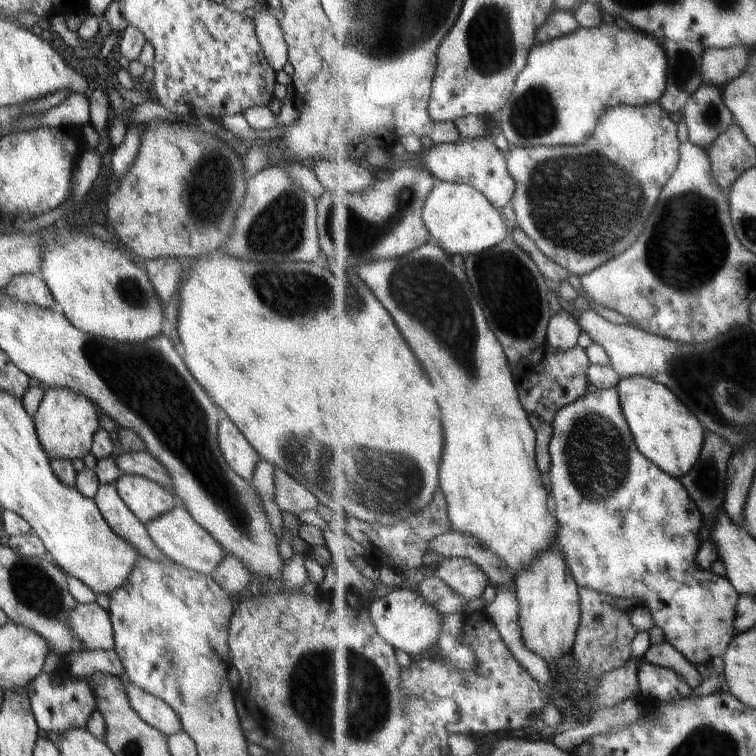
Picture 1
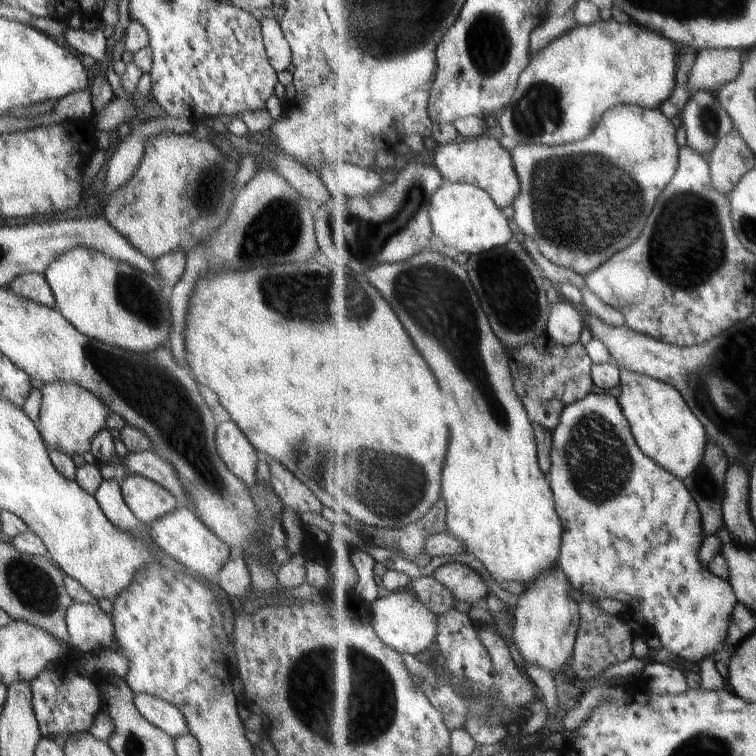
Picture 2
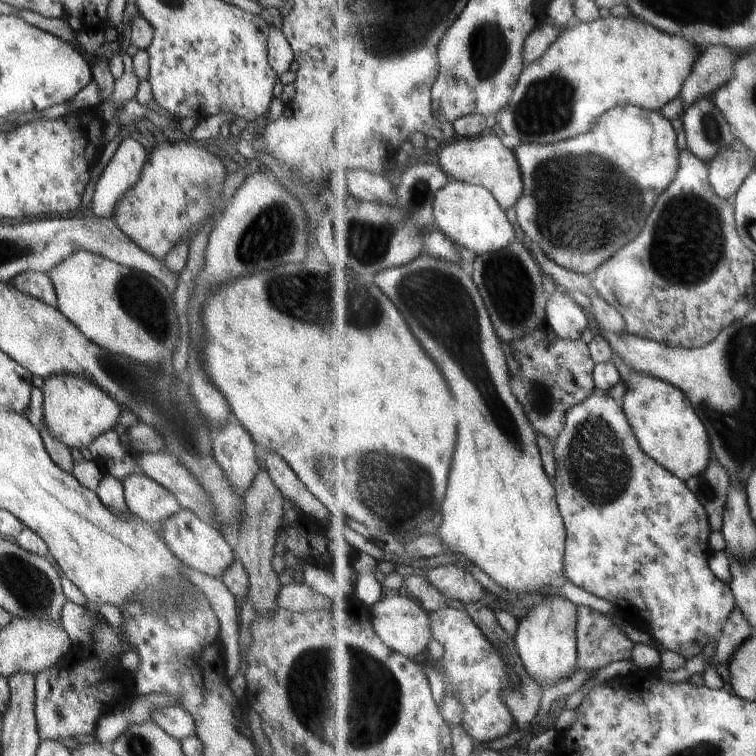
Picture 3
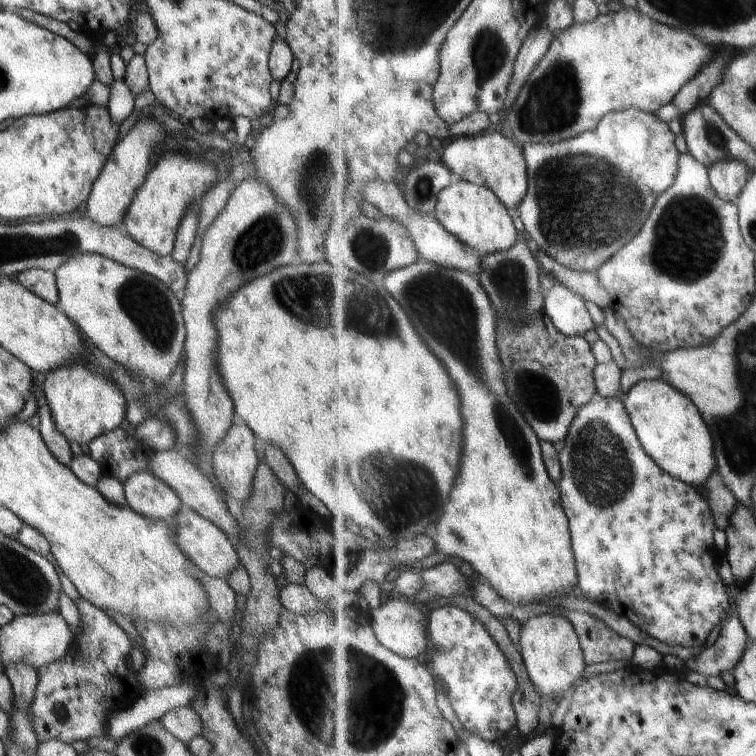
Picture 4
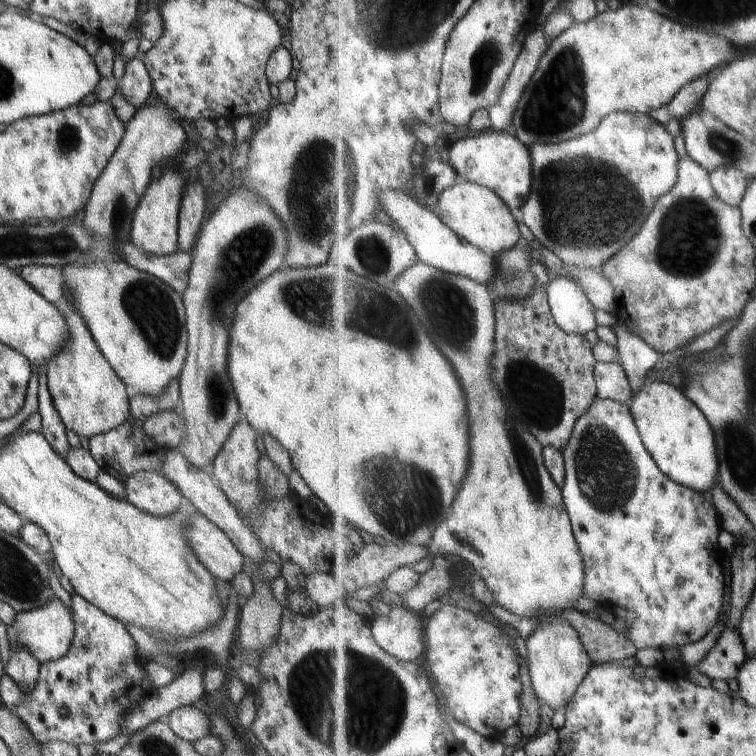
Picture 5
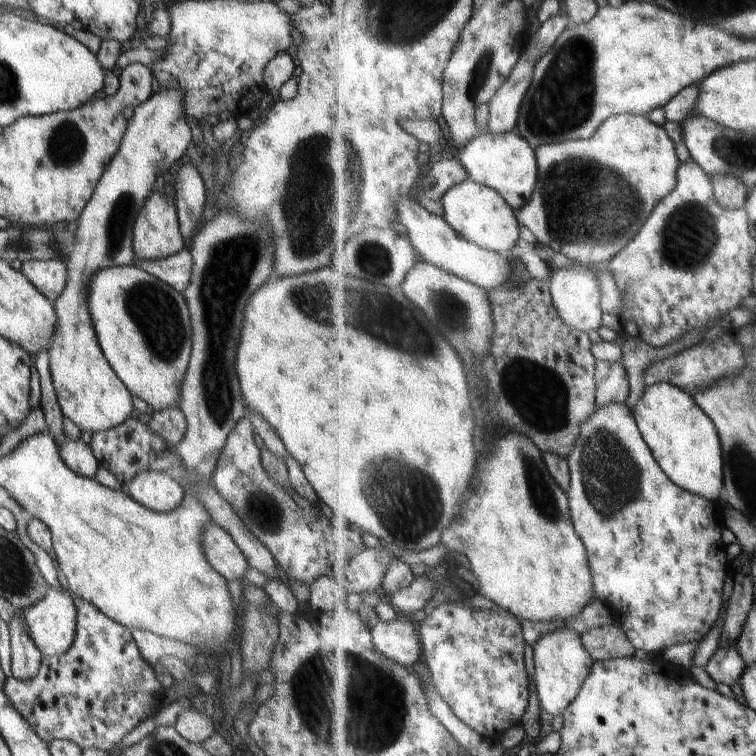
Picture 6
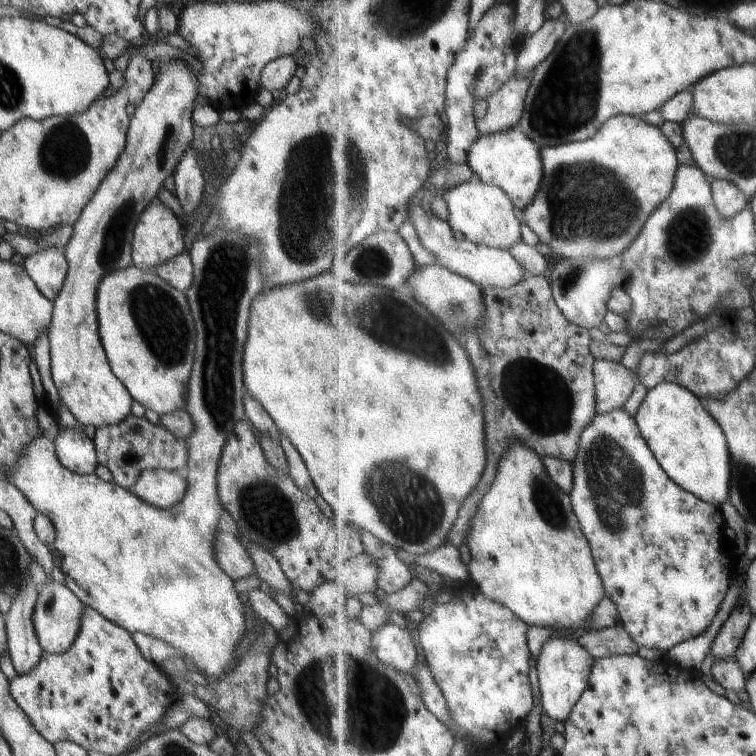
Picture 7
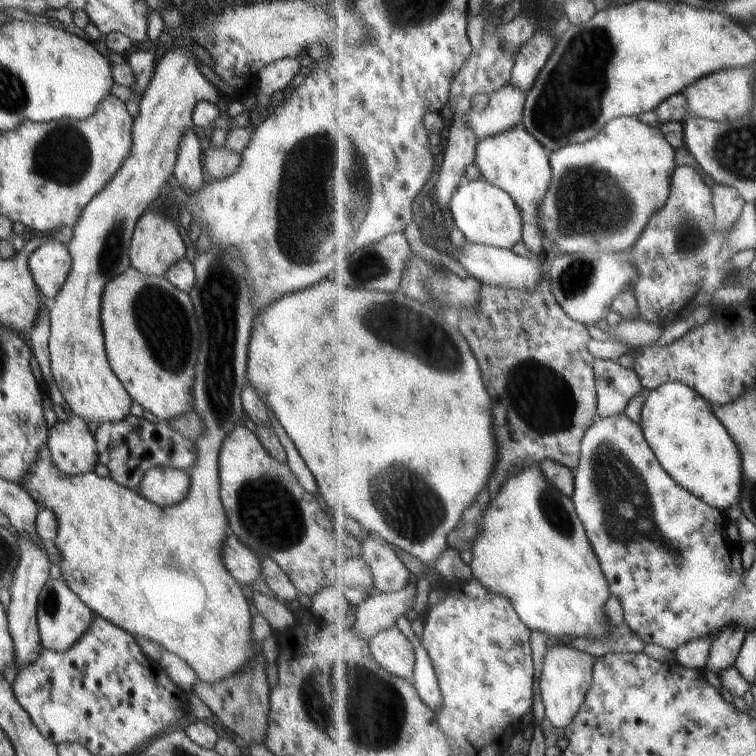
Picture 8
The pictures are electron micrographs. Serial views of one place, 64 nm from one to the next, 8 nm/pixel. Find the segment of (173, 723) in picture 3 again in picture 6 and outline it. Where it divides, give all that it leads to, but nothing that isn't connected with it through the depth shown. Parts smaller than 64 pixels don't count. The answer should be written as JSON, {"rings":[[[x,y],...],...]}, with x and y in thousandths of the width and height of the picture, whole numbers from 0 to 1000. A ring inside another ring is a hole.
{"rings":[[[258,937],[241,939],[229,962],[235,971],[255,983],[265,983],[284,970],[278,948]]]}

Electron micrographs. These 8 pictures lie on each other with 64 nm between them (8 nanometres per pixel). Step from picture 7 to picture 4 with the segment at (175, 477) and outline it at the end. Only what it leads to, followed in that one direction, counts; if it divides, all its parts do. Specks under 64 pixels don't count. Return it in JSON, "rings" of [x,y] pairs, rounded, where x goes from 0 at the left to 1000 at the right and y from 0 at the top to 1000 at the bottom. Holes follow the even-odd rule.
{"rings":[[[198,623],[179,624],[163,640],[168,668],[196,688],[224,690],[238,675],[238,657]]]}

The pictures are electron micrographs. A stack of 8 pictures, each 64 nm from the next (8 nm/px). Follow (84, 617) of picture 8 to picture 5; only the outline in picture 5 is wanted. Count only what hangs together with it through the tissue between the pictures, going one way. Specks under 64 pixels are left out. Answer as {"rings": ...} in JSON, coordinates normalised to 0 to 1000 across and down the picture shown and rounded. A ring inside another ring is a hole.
{"rings":[[[77,790],[48,807],[22,811],[20,820],[9,828],[13,864],[16,857],[34,857],[53,878],[65,873],[77,873],[90,862],[99,840],[99,825],[95,812]]]}

